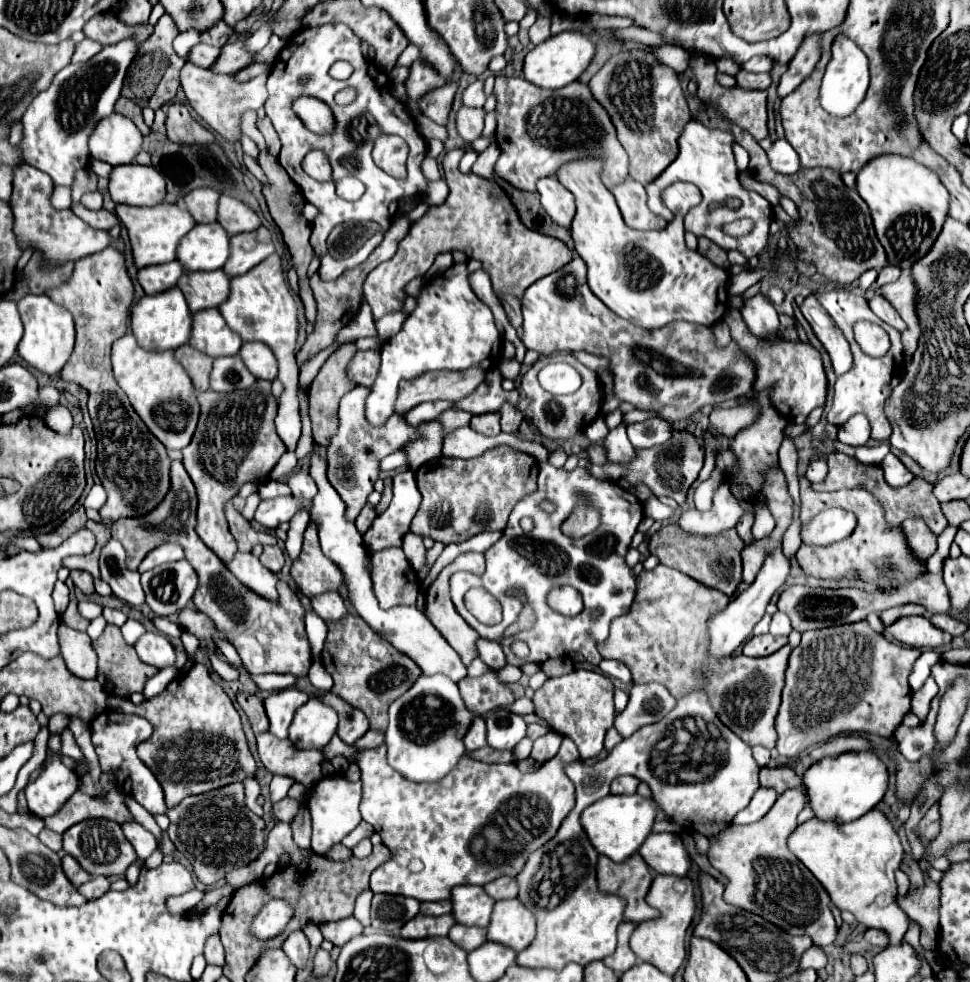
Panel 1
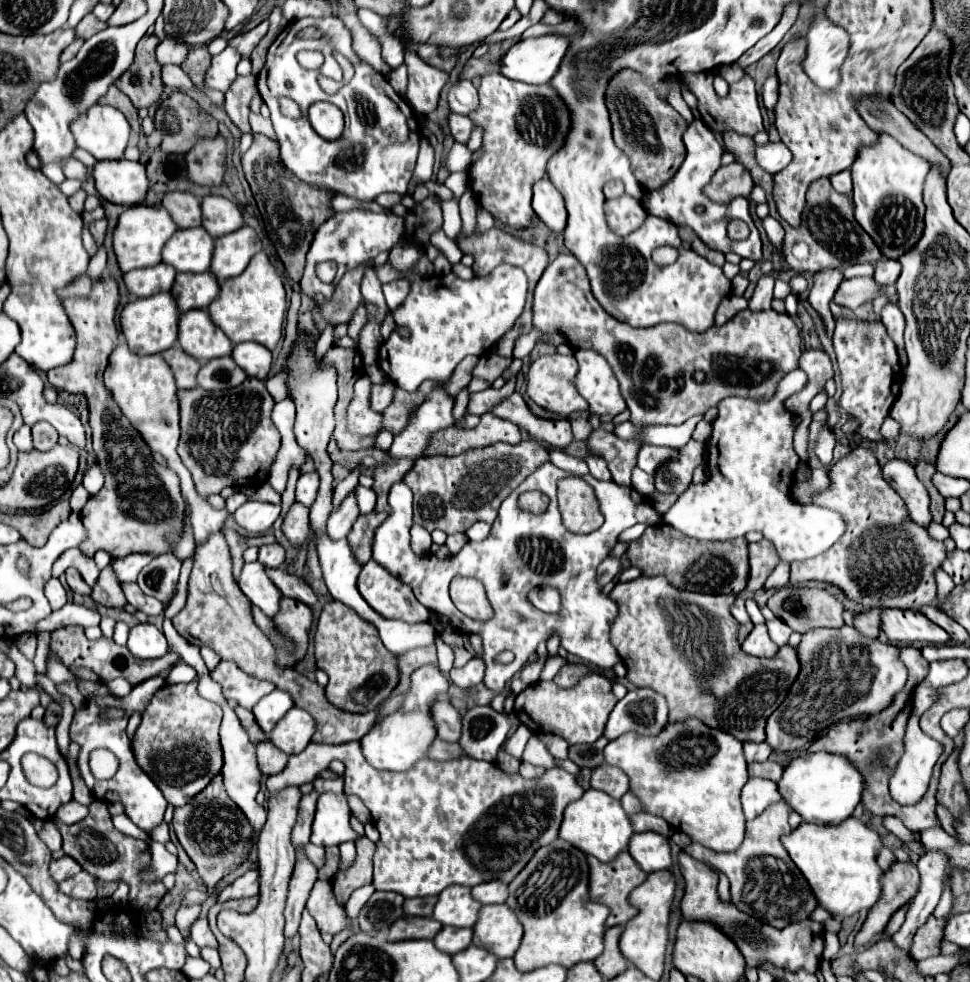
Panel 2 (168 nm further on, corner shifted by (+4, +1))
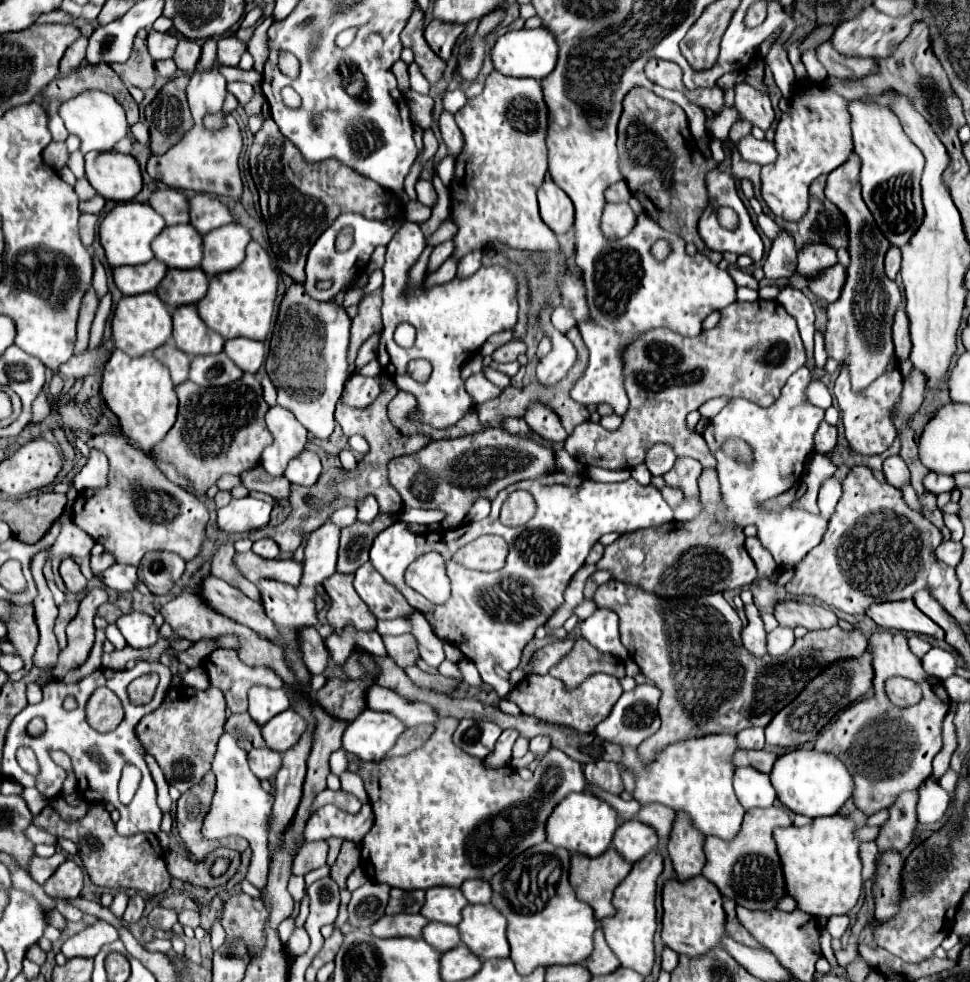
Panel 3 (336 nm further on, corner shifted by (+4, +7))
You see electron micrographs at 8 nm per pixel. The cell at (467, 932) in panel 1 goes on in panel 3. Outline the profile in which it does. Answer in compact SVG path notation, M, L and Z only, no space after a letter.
M430 922L424 926L422 938L432 944L432 948L440 950L440 952L448 952L452 948L456 948L460 944L460 934L456 926L448 926L448 924L438 924L438 922Z

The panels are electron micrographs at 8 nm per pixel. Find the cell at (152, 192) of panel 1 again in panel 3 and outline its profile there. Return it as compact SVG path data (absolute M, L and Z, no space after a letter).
M110 150L88 152L84 158L88 182L106 200L126 202L142 190L140 166L130 154Z

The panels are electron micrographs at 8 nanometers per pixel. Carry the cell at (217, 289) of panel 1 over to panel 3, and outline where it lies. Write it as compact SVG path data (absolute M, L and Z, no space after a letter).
M168 268L164 280L158 284L156 294L164 304L174 310L182 304L196 304L208 290L208 276L200 268L178 270Z

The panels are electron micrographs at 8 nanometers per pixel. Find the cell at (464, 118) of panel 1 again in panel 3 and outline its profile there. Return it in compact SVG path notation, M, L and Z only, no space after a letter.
M442 112L438 122L440 122L440 134L442 134L442 140L444 140L444 144L446 144L448 156L450 156L450 158L458 156L460 150L462 150L462 146L464 146L464 140L462 140L460 128L458 128L456 122L454 122L454 114Z

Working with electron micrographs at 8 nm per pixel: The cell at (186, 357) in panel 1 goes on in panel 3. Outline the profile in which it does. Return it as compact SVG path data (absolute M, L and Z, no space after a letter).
M166 342L160 348L156 348L152 352L152 356L156 356L156 360L160 360L172 376L174 384L180 384L188 378L188 370L190 370L190 356L184 354L182 350L178 350L174 346L174 342Z

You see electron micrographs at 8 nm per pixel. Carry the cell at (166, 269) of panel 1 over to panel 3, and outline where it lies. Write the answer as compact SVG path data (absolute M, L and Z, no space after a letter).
M150 260L148 264L140 266L118 266L112 268L114 284L124 296L134 296L134 294L144 294L144 292L154 292L160 280L164 278L166 264L160 260Z

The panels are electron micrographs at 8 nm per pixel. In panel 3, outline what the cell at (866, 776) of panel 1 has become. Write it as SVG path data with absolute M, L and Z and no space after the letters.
M792 750L780 756L770 772L770 782L778 794L778 800L794 814L804 814L810 818L834 816L842 804L852 796L852 776L846 766L832 754L816 750Z

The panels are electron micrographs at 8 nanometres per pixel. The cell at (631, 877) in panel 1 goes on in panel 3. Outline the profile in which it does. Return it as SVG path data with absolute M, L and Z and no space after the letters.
M612 846L608 848L608 852L596 856L596 858L590 858L590 856L582 856L582 854L572 854L572 868L570 868L570 884L576 892L576 896L584 902L588 902L594 910L594 916L600 920L600 918L606 918L606 916L614 916L616 910L612 906L612 892L614 888L626 878L626 874L630 872L632 864L628 864Z

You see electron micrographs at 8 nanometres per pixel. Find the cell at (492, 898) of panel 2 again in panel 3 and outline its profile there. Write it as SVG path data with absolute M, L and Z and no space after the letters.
M466 880L460 890L466 896L468 904L488 904L492 896L490 884L486 880Z

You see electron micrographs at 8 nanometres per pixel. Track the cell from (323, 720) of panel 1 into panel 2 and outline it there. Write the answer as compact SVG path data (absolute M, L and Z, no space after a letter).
M294 706L272 730L270 742L274 742L274 746L278 746L286 754L300 754L310 744L314 732L314 718L308 712Z

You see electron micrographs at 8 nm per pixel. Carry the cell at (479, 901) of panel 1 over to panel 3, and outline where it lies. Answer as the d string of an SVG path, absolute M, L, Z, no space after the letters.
M436 886L426 890L424 908L420 914L430 922L444 922L456 926L460 922L460 910L466 906L466 898L462 896L460 888L450 886Z

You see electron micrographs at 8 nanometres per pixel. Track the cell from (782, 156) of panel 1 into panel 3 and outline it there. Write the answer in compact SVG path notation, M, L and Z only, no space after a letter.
M752 134L742 138L738 144L738 154L746 160L746 162L756 162L760 166L770 164L772 160L776 160L776 148L772 142L768 140L756 140Z

